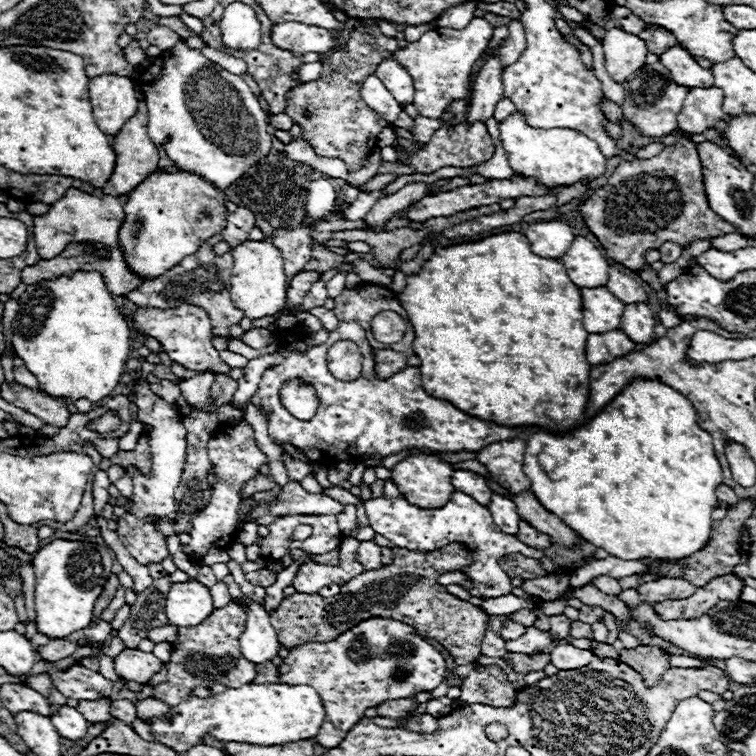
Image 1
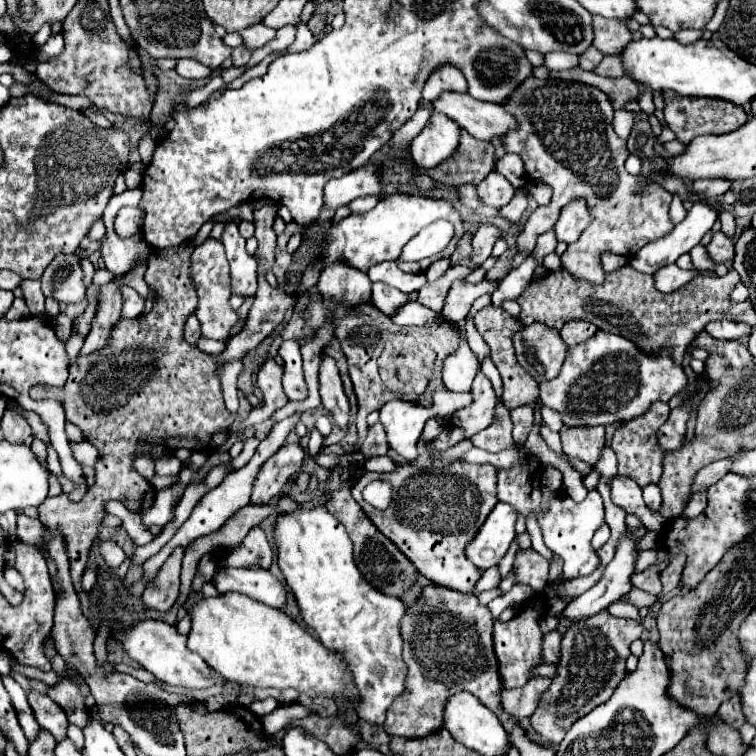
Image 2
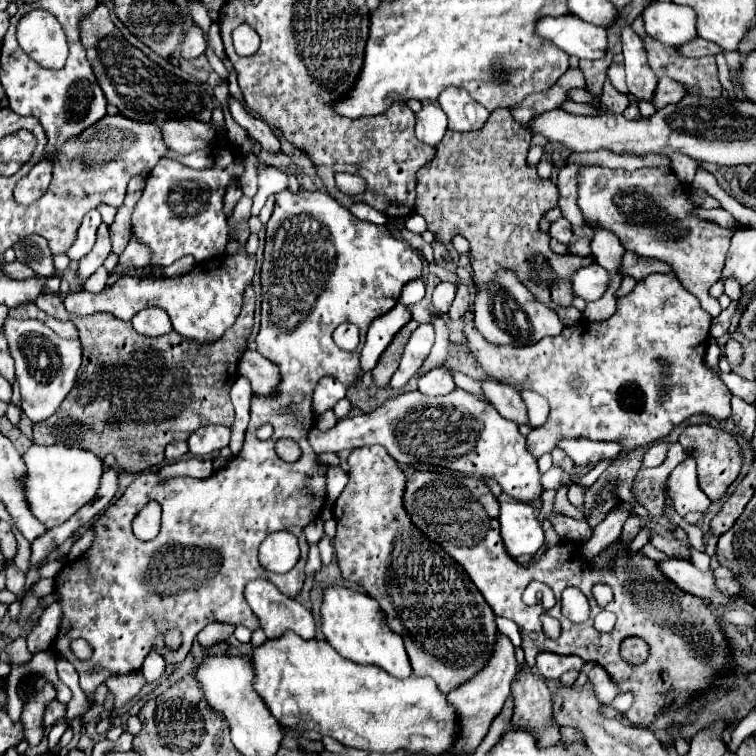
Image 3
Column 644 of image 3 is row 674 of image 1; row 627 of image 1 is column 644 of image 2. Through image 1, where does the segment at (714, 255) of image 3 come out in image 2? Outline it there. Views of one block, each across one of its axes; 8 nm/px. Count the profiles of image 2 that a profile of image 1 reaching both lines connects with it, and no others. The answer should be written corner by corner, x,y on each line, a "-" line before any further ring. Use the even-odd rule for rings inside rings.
528,78
516,92
502,104
506,112
510,112
518,120
518,128
506,132
500,136
504,150
510,154
518,154
524,162
524,168
532,180
540,180
548,186
552,186
554,194
550,200
552,210
560,210
564,204
568,204
576,196
584,196
588,204
592,206
592,226
588,226
574,244
561,256
562,265
574,278
586,280
590,284
604,284
604,268
600,266
600,258
604,252
620,254
620,256
632,256
636,250
640,250
644,244
652,240
660,240
660,236
666,236
672,232
672,222
668,218
668,206
672,202
672,194
664,190
662,186
648,186
648,192
638,192
638,186
642,182
640,176
630,176
624,170
624,162
628,158
626,140
620,140
612,128
612,116
614,108
608,96
600,92
598,88
592,88
588,84
580,82
568,82
568,80
538,80

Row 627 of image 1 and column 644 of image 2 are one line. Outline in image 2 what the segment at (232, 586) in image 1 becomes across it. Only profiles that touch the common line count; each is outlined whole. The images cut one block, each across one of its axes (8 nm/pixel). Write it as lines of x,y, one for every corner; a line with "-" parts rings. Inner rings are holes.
696,202
690,208
686,220
674,226
674,230
666,238
650,242
634,256
630,256
630,266
638,272
654,274
658,268
674,264
680,254
690,252
702,240
702,236
714,226
716,218
718,216
712,208

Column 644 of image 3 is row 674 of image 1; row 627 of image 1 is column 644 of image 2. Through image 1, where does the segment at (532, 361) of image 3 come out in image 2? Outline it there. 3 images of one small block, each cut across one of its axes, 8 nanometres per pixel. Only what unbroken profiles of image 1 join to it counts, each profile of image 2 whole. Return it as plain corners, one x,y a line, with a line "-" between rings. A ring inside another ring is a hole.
598,330
584,344
568,348
560,374
540,384
540,402
558,410
566,426
606,426
644,414
656,400
668,402
686,382
682,366
676,366
666,354
650,358
630,340

